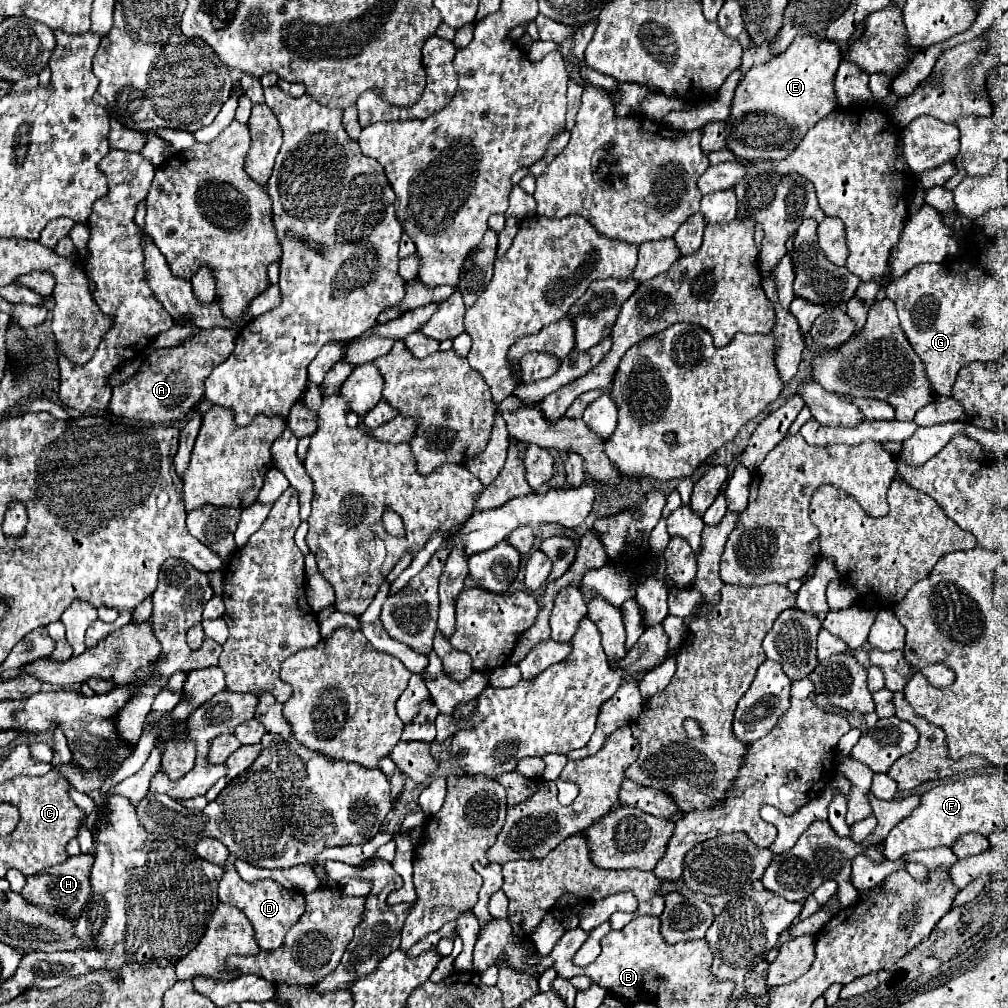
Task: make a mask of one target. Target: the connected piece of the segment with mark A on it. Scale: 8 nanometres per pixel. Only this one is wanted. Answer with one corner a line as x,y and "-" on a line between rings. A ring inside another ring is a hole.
227,328
199,330
185,340
191,342
191,356
187,346
157,350
141,364
141,370
131,380
125,380
125,384
117,384
117,388
113,388
109,412
115,416
145,422
173,422
187,418
187,414
199,404
205,394
203,384
209,372
231,356
235,348
235,338
237,332

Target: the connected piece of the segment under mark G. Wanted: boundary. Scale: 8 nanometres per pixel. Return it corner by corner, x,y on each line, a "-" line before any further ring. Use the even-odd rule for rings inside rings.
921,264
917,268
911,268
901,280
891,282
885,288
887,296
895,302
901,328
905,336
909,338
909,344
913,350
917,350
917,356
923,362
925,376
931,384
931,388
939,396
951,396
951,388
955,382
955,376
961,366
971,364
975,360
979,362
997,362
1003,356
1003,342
1005,342
1005,294
1001,292
999,282
983,272
973,270
971,266
961,264

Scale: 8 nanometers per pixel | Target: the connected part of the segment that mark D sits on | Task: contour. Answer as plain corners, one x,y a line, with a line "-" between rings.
227,862
224,868
223,878
219,882
219,900
225,904
233,904
239,908
249,922
255,928
255,940
261,950
277,950
283,944
283,938
287,930
299,920
299,916
305,912
305,898
297,890
287,890
275,880
255,880
245,882
233,862

